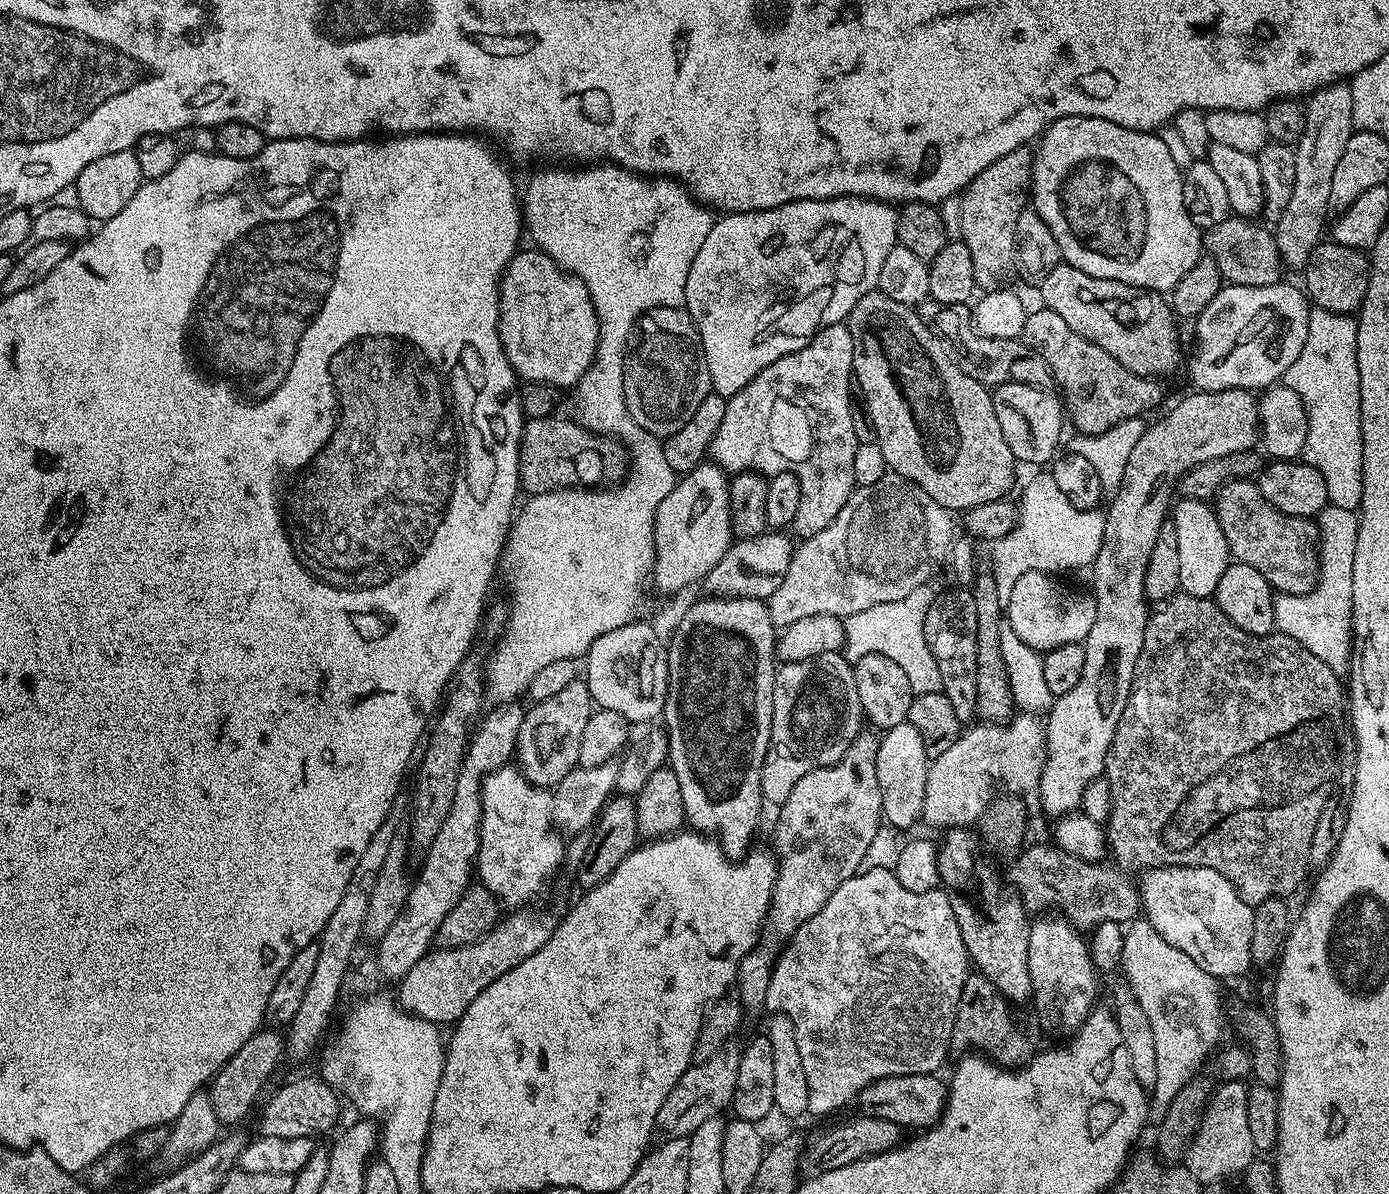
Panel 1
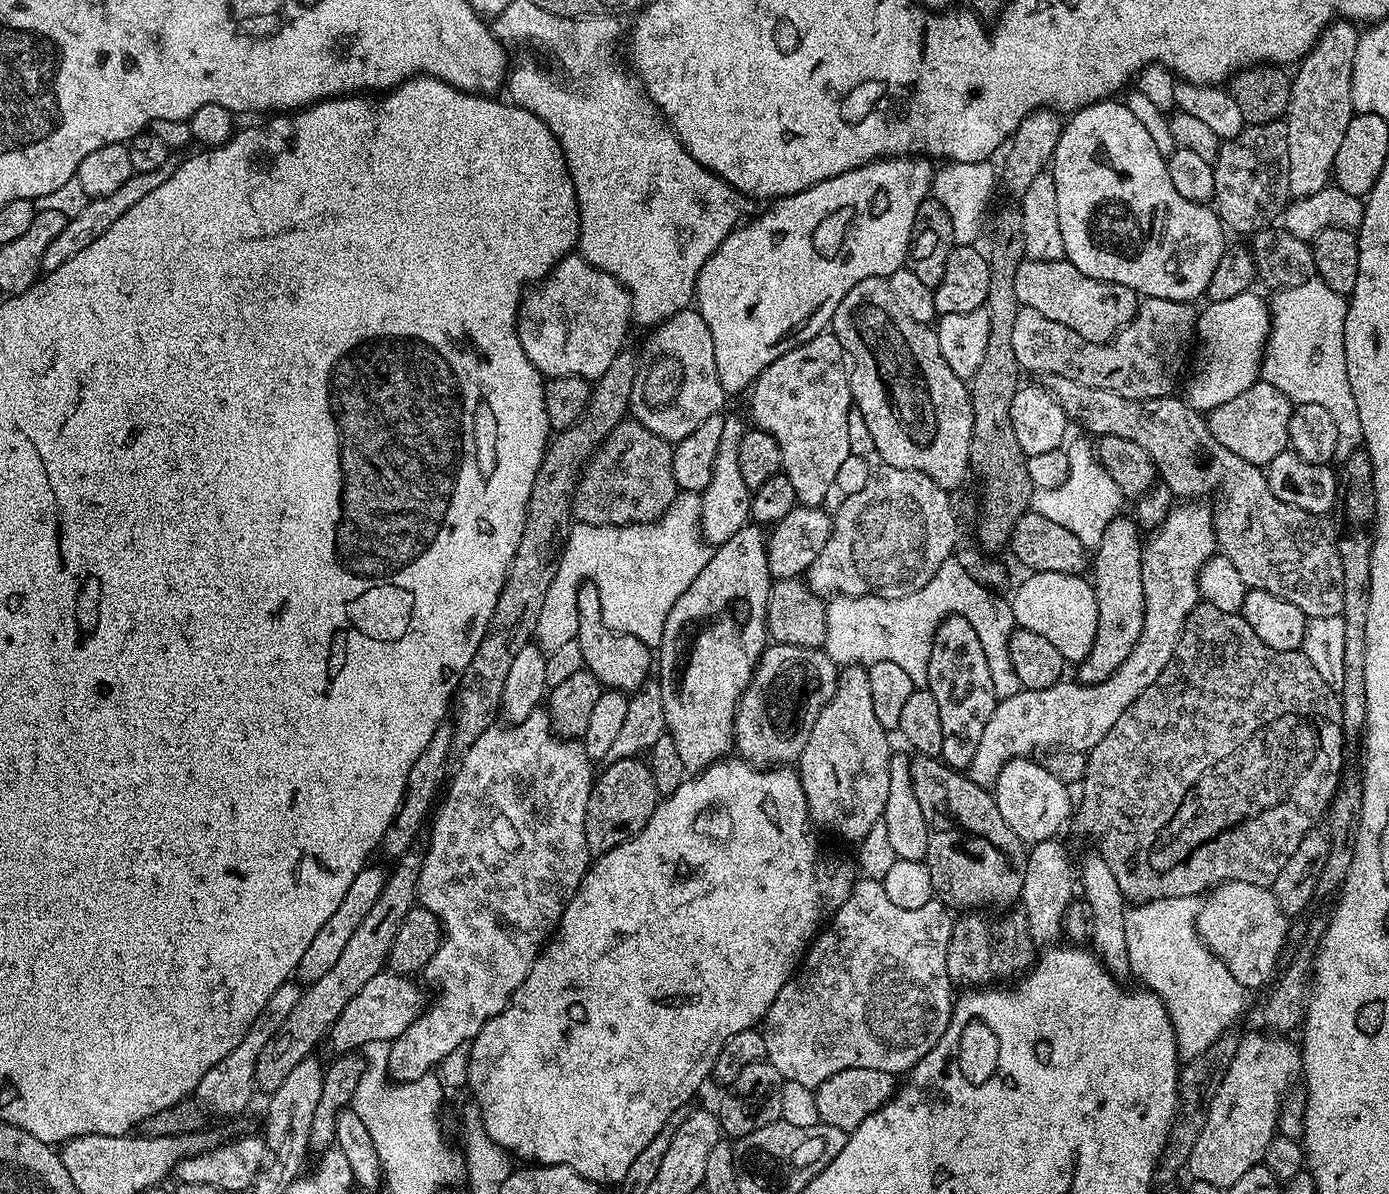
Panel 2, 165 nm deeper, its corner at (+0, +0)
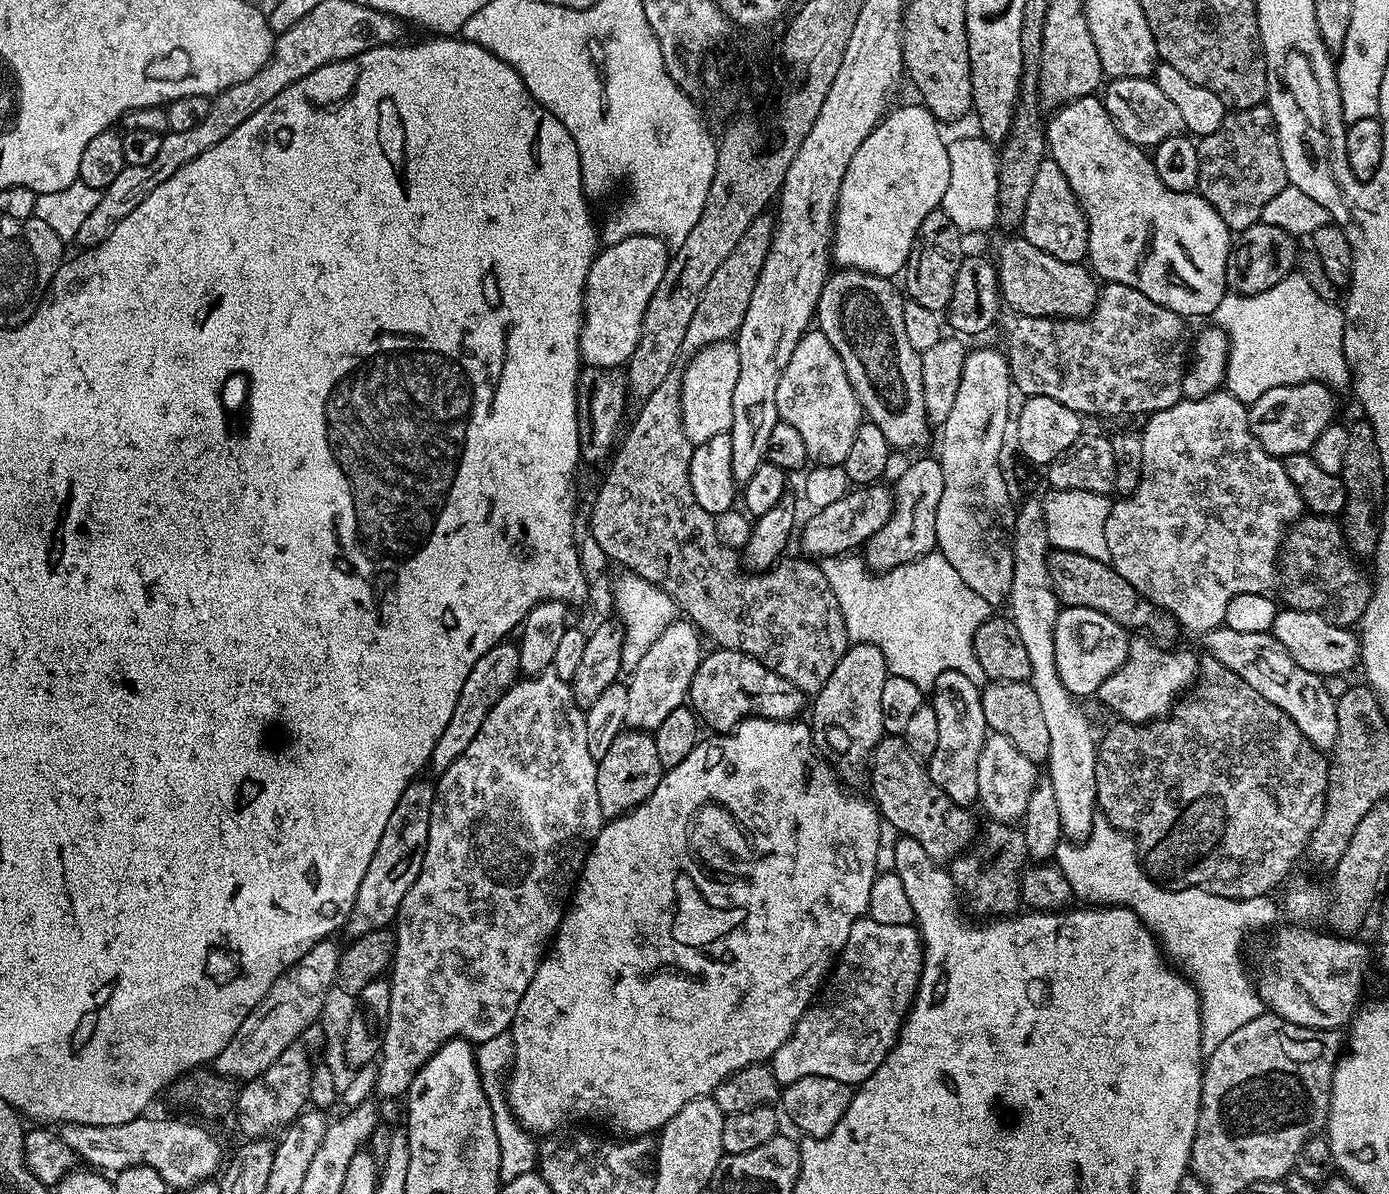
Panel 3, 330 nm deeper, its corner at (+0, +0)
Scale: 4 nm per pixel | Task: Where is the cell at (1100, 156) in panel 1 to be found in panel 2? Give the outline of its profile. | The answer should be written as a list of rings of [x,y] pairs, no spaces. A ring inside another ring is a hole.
[[[1119,99],[1097,100],[1067,117],[1050,161],[1050,175],[1058,190],[1064,255],[1082,274],[1130,286],[1141,297],[1153,300],[1196,302],[1207,293],[1214,266],[1226,247],[1226,229],[1208,204],[1190,202],[1174,190],[1166,157],[1154,146],[1146,126]]]

